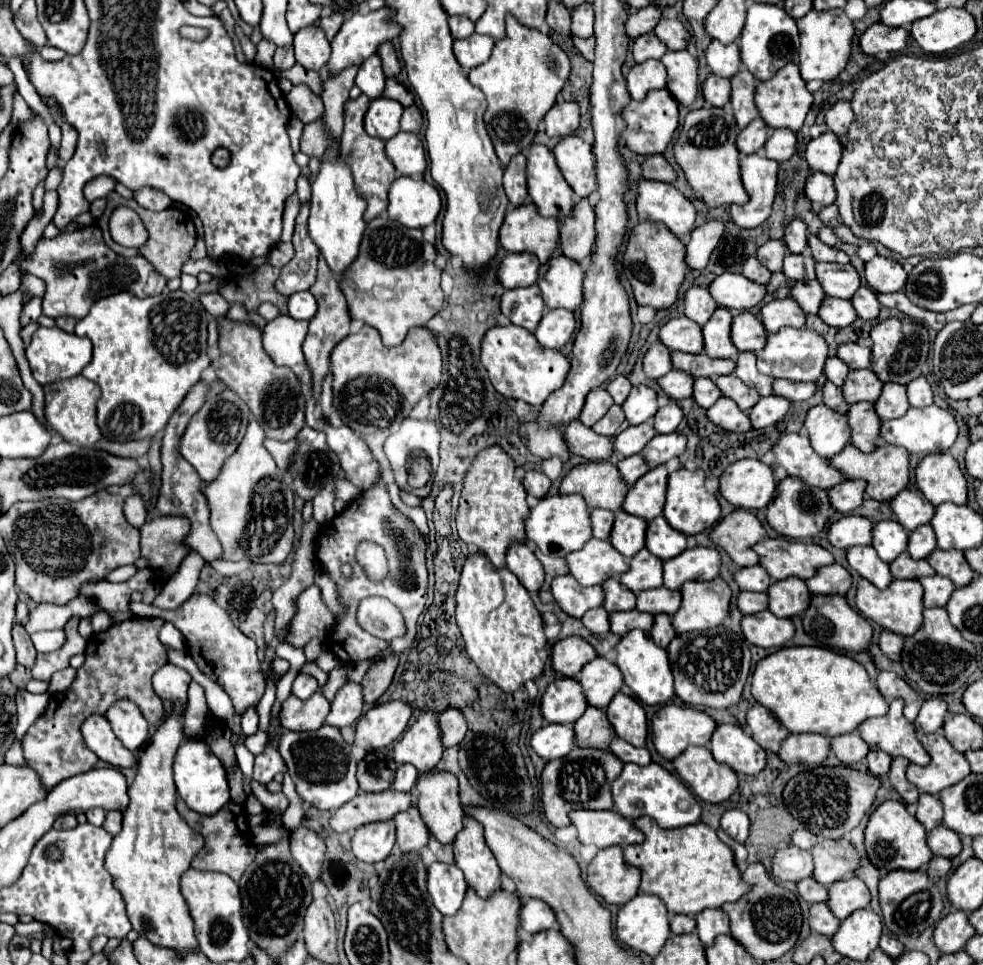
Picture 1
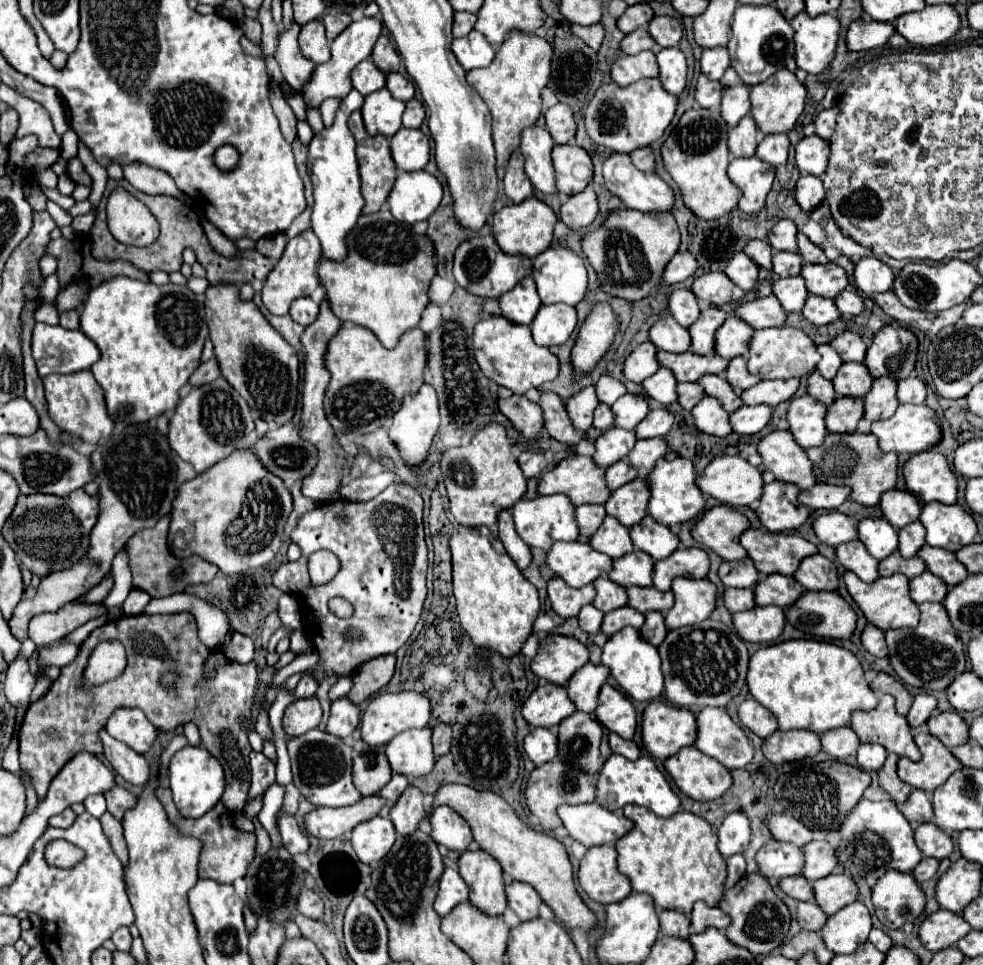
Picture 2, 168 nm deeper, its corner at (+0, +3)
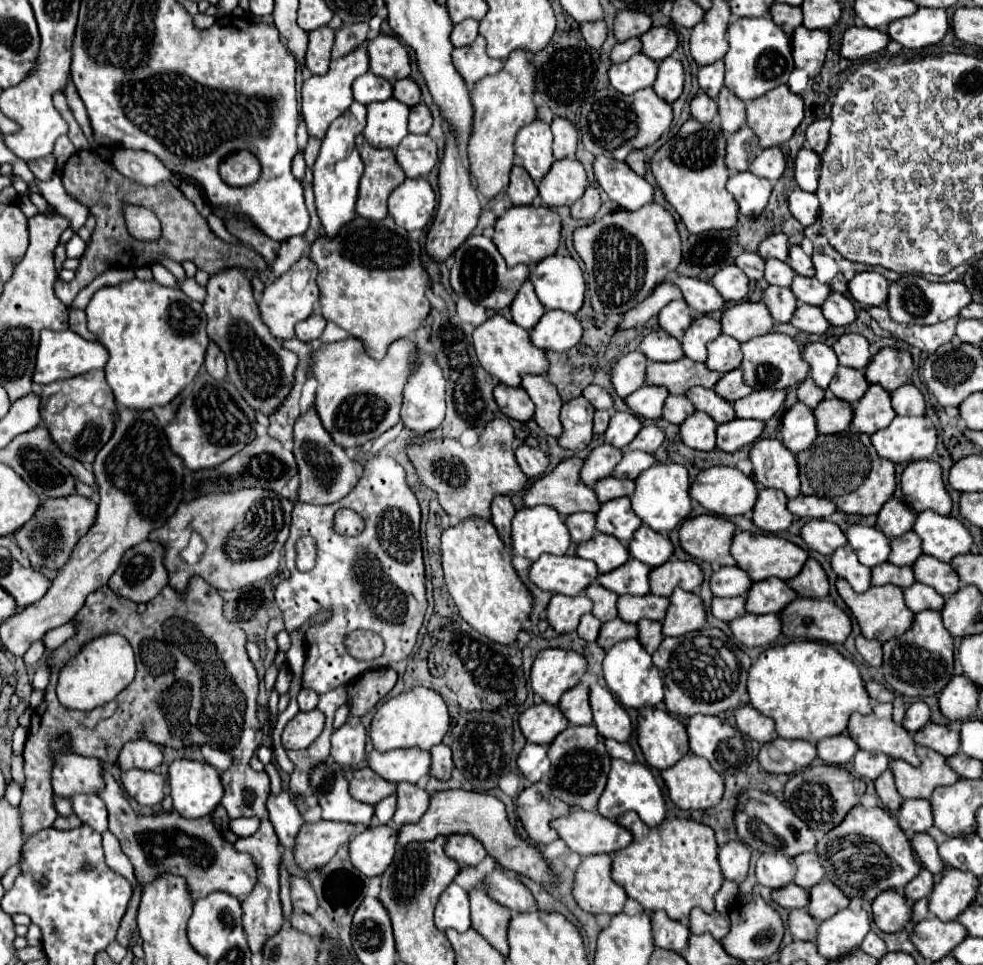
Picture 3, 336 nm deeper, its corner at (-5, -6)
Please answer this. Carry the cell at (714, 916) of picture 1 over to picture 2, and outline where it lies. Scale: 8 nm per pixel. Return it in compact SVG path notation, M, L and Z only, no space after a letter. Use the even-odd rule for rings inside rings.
M697 901L693 905L691 911L691 927L695 933L705 931L707 927L717 927L721 931L725 931L729 927L731 919L729 915L725 915L719 907L707 907L703 901Z

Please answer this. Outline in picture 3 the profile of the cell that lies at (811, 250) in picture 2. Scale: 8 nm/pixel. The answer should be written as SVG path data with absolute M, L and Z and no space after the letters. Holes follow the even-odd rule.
M792 244L790 246L790 258L788 258L792 270L800 276L814 276L814 264L812 264L812 258L798 246L798 244Z

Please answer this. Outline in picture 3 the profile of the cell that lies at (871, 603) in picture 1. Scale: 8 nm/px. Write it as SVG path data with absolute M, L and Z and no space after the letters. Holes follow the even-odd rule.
M842 578L836 580L836 588L838 588L838 594L842 596L842 600L848 604L848 608L852 610L854 618L858 620L860 628L862 628L862 636L866 638L874 638L878 642L888 642L890 638L896 638L896 636L902 636L910 626L912 626L912 620L914 620L914 614L906 608L904 604L904 592L902 588L894 586L894 584L884 584L884 586L872 586L868 588L866 592L858 594L850 588L850 584Z

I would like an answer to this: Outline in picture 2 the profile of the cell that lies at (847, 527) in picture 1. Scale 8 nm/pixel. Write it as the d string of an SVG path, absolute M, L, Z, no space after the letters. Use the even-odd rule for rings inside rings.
M833 511L827 515L819 515L813 519L813 531L821 543L837 547L841 543L857 539L855 525L849 521L847 515Z

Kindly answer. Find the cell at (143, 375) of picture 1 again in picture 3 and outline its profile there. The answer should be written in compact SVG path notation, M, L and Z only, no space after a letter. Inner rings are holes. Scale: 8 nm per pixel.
M136 278L118 286L104 286L92 296L86 316L88 330L110 354L110 360L104 366L106 382L114 392L116 404L128 410L152 410L154 406L170 404L188 384L192 384L204 364L206 348L210 344L206 334L206 314L202 304L190 300L182 290L164 288L154 280L142 282Z

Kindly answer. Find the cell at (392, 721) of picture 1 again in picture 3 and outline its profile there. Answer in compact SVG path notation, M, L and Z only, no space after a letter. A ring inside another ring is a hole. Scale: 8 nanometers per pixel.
M414 688L410 692L402 692L390 700L386 700L374 714L370 726L370 740L374 750L390 752L396 748L424 748L430 750L434 744L440 744L444 734L448 732L450 718L442 696L428 688Z

